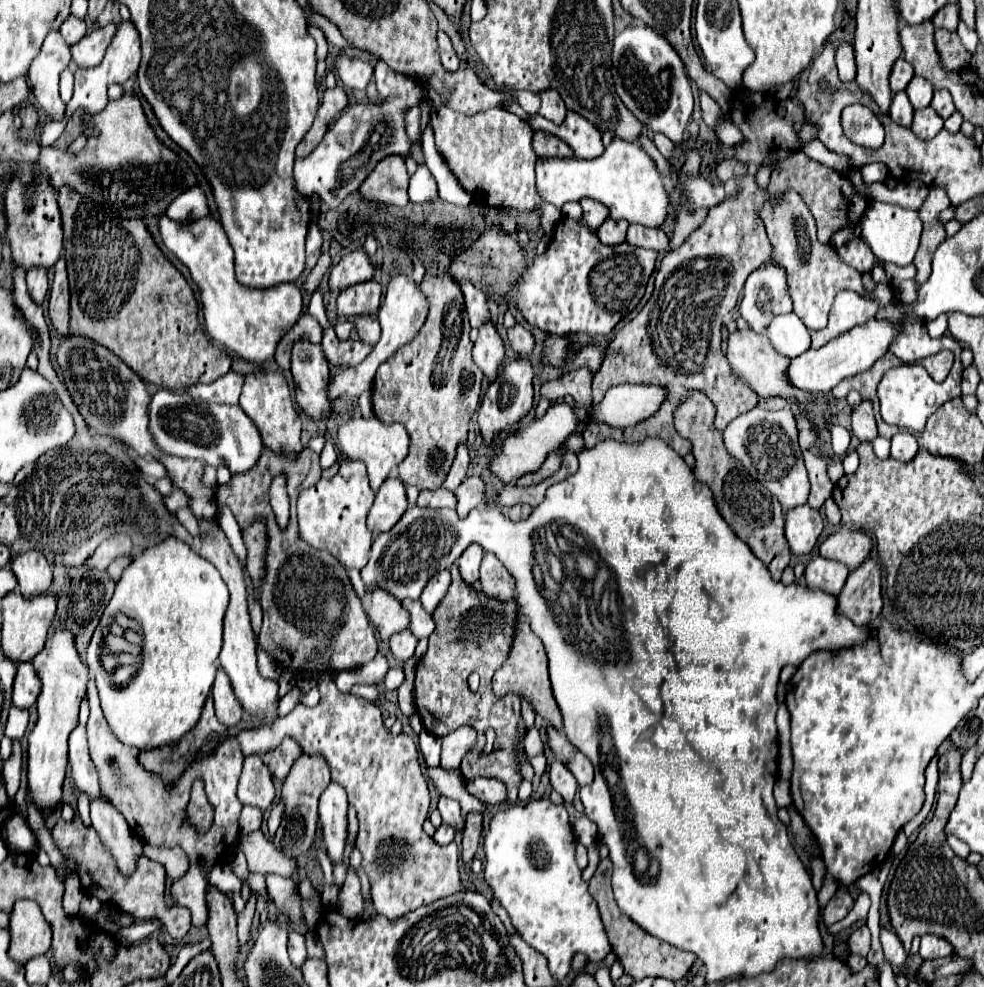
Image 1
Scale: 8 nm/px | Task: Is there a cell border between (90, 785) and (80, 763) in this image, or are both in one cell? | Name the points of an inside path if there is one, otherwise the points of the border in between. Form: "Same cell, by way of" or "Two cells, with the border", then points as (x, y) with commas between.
Same cell, by way of (82, 774)

